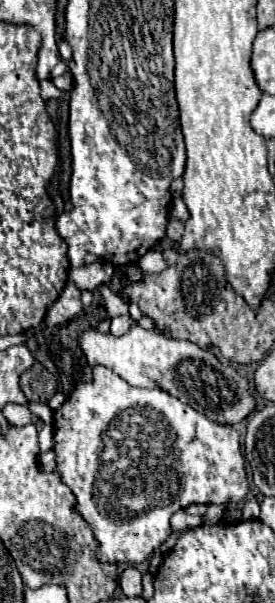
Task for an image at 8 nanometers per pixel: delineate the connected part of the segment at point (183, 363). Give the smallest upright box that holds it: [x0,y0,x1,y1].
[79,323,257,425]

